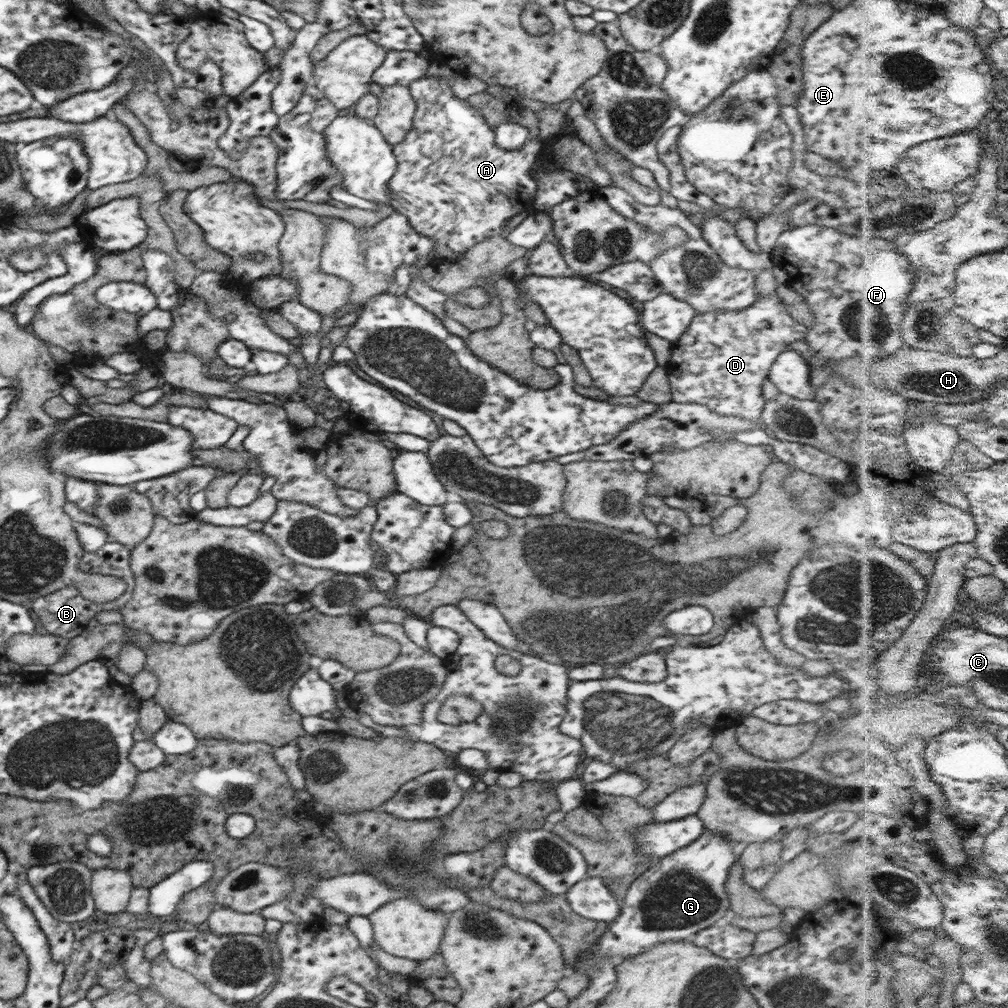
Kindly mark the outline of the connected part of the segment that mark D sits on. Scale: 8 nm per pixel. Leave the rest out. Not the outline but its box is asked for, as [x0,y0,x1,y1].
[665,295,806,423]

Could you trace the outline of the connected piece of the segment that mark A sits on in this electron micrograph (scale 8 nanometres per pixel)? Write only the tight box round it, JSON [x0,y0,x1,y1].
[387,76,543,253]

